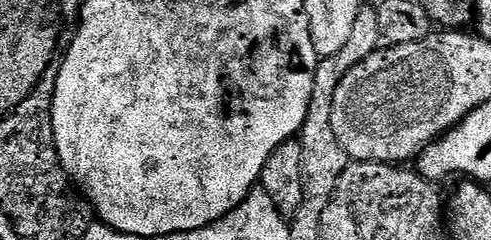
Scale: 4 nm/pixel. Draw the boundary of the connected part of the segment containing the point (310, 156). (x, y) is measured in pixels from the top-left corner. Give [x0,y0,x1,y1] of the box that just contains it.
[300,52,356,206]

